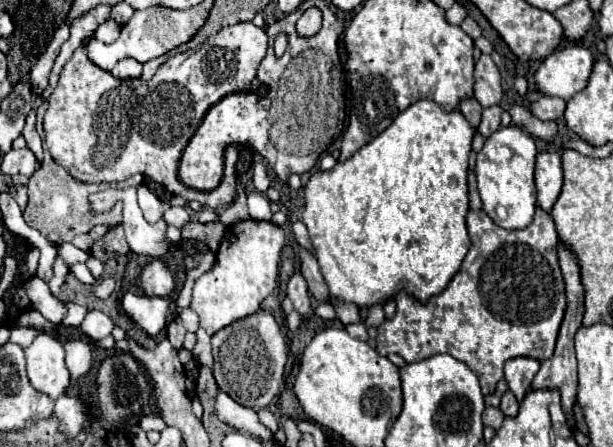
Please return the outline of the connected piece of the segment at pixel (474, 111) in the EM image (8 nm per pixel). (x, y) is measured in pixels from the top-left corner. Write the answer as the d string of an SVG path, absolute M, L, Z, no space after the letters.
M465 99L459 107L459 111L463 113L463 117L473 125L473 129L479 127L479 121L481 121L481 105L475 101L475 99Z

